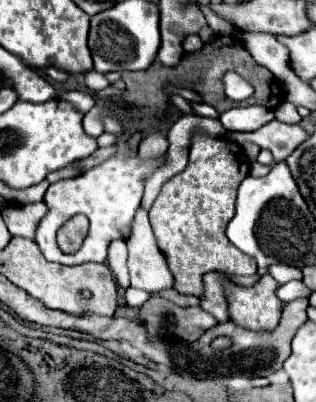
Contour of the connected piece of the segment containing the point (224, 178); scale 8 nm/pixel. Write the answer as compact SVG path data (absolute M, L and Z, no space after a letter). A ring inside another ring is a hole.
M194 135L190 147L190 161L182 173L172 177L150 209L150 223L158 239L160 251L168 259L174 273L174 289L184 295L202 295L202 277L208 271L222 271L228 275L254 275L254 261L236 249L226 237L226 225L234 217L236 191L250 173L250 159L246 151L224 137Z

